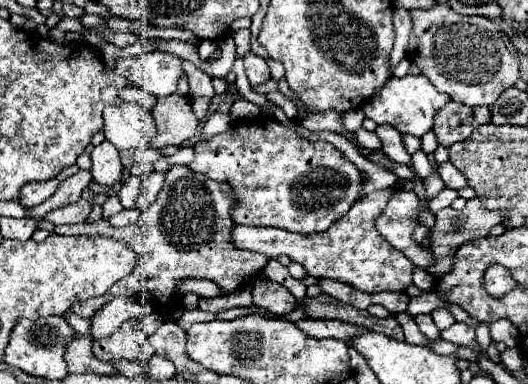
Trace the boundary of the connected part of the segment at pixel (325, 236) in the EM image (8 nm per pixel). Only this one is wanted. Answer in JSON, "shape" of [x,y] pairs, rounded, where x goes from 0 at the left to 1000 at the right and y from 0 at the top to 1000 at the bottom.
{"shape":[[[733,487],[691,508],[612,607],[563,612],[525,591],[445,586],[441,628],[449,633],[453,648],[491,654],[513,674],[544,664],[551,680],[574,690],[578,706],[600,727],[612,721],[638,727],[691,763],[722,763],[722,758],[763,763],[782,737],[782,685],[759,654],[737,638],[710,591],[710,570],[725,555],[725,539],[737,529],[748,497],[752,497],[748,487]]]}

